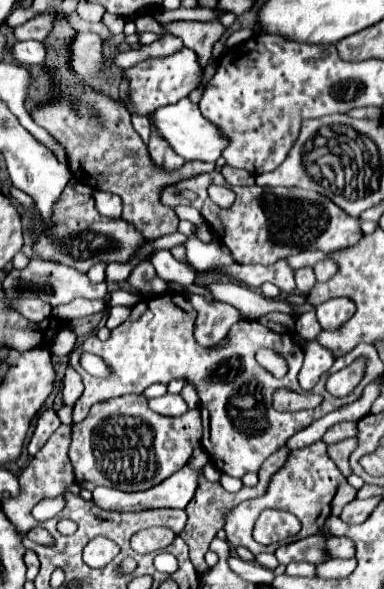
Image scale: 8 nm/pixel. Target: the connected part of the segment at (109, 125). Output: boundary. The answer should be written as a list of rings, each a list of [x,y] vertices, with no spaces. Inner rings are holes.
[[[58,20],[50,36],[46,38],[46,66],[54,68],[52,80],[60,88],[62,98],[56,104],[36,108],[32,118],[38,126],[42,126],[58,144],[68,152],[68,166],[72,168],[72,176],[82,184],[90,184],[96,190],[112,192],[122,198],[124,210],[122,220],[132,224],[146,240],[156,240],[160,236],[176,232],[178,216],[172,208],[160,202],[160,194],[168,184],[176,184],[180,180],[194,178],[204,172],[212,172],[214,164],[208,162],[186,162],[180,172],[160,172],[152,168],[152,160],[148,156],[148,148],[142,144],[138,132],[132,128],[130,114],[122,102],[116,102],[104,94],[84,90],[84,84],[76,74],[66,68],[64,60],[56,56],[56,52],[64,52],[68,48],[68,40],[72,40],[72,28],[66,20]]]

